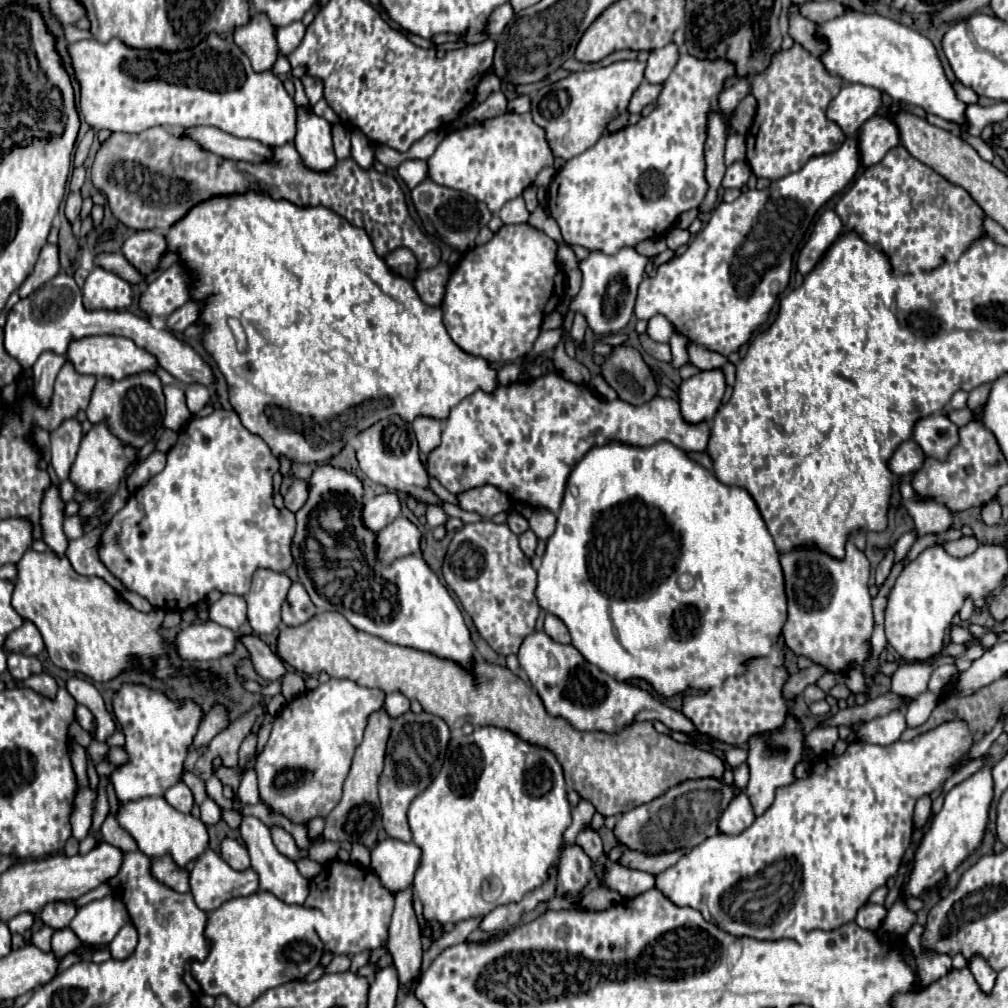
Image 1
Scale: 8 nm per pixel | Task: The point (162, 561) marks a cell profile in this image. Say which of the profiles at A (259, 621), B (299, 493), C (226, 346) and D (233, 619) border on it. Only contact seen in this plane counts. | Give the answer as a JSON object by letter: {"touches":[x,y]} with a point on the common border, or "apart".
{"A":{"touches":[255,571]},"B":{"touches":[290,510]},"C":{"touches":[255,434]},"D":{"touches":[233,594]}}

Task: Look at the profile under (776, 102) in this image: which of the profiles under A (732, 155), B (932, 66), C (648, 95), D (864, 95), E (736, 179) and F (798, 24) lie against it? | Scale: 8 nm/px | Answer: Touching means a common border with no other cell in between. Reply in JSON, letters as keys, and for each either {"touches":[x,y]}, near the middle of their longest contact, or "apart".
{"A":{"touches":[746,146]},"B":{"touches":[828,70]},"C":"apart","D":{"touches":[832,120]},"E":{"touches":[749,165]},"F":{"touches":[807,50]}}

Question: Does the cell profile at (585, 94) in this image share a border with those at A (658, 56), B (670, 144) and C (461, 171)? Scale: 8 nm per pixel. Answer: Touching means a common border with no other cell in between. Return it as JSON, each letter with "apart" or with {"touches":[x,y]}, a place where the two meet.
{"A":{"touches":[644,71]},"B":{"touches":[576,156]},"C":{"touches":[545,138]}}

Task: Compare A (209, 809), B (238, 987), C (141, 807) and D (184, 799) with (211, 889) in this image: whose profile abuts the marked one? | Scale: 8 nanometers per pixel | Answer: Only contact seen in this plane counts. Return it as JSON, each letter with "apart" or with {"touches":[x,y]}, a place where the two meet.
{"A":"apart","B":{"touches":[232,898]},"C":{"touches":[203,851]},"D":"apart"}

